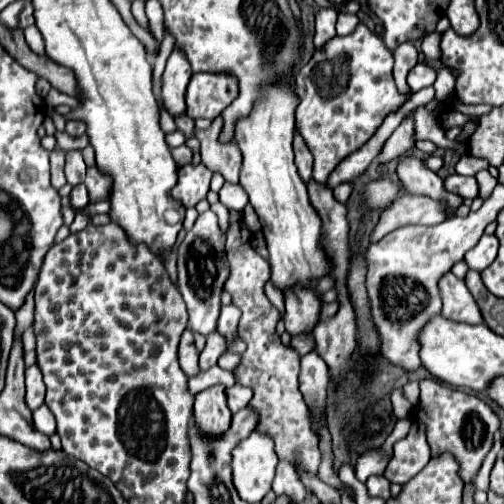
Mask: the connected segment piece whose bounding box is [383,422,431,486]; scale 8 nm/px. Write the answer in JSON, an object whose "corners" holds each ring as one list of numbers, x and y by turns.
{"corners":[[413,422,409,434,393,446,393,458,389,460,383,476,389,482,397,482,403,486,413,476,417,476,429,460,431,456,429,456,429,444,425,438,425,430,423,426]]}

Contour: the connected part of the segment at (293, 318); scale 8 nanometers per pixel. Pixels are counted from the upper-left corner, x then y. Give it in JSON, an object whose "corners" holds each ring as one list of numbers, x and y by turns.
{"corners":[[293,288,285,292,285,330,291,336,301,336,301,334,311,334,313,326,319,322,319,312,321,304,319,300,309,292,301,288]]}

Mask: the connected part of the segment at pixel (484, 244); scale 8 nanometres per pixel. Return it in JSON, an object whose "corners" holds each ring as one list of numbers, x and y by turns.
{"corners":[[483,234,481,240,477,242,475,248,471,248,467,254,465,254,465,262,469,268,473,270,485,270,493,258,497,256,497,248,499,248,499,240,497,236,489,236,489,234]]}

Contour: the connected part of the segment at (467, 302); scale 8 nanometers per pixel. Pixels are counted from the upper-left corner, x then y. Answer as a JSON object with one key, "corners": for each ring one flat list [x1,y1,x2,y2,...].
{"corners":[[453,272,441,276,441,302,443,302,441,314,449,320,467,322,467,324,483,322,477,302,473,300,465,282,459,280]]}

